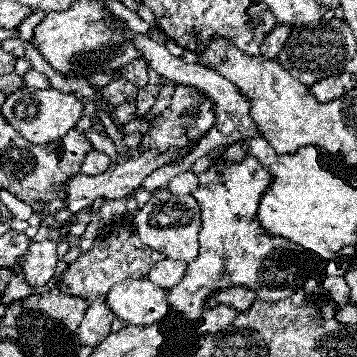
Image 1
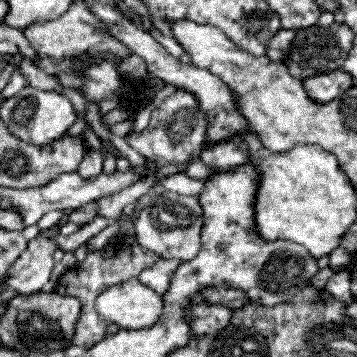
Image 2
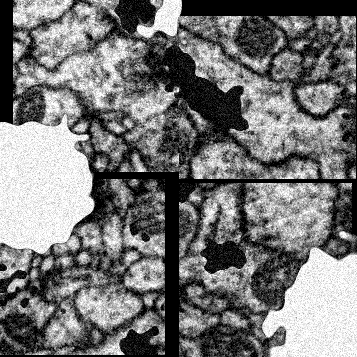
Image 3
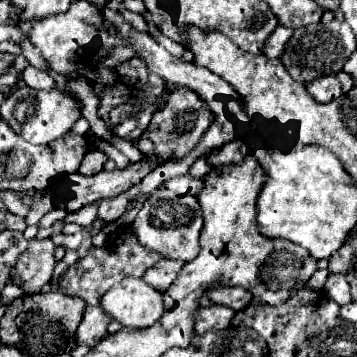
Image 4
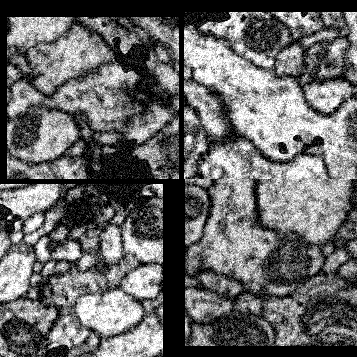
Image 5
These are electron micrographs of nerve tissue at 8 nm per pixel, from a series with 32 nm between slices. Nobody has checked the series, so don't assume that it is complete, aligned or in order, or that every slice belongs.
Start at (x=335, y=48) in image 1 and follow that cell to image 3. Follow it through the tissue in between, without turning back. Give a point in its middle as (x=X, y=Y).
(x=318, y=67)

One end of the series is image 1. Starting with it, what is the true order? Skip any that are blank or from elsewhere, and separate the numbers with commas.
1, 4, 2, 5, 3

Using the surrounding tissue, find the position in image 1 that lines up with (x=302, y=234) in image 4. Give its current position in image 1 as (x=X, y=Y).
(x=302, y=234)

